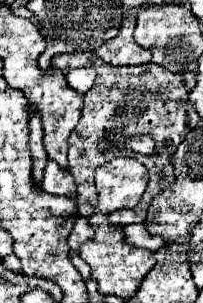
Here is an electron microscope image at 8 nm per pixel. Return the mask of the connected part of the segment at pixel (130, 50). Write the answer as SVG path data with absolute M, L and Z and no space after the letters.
M126 17L122 21L120 33L106 41L102 47L98 47L94 53L98 57L102 57L106 63L110 65L142 65L142 63L150 63L150 49L140 47L134 41L134 27L136 27L136 19L134 17Z

